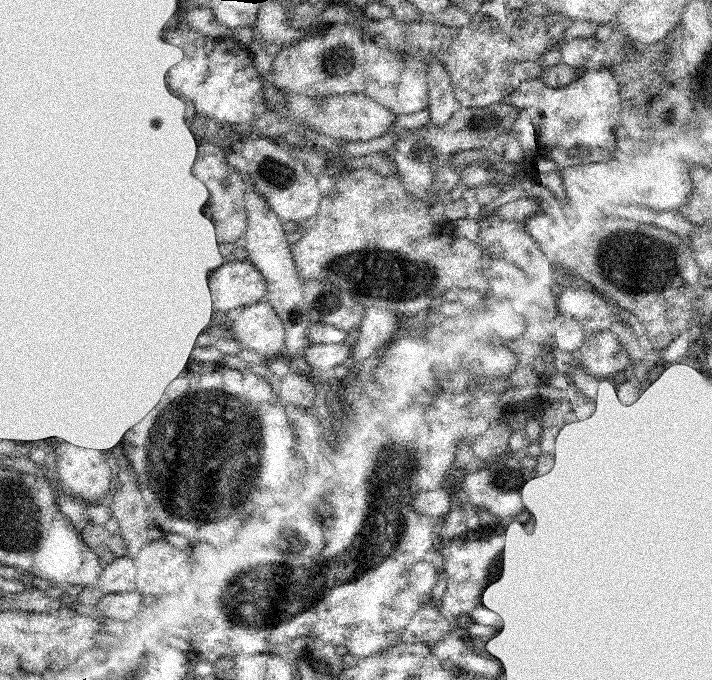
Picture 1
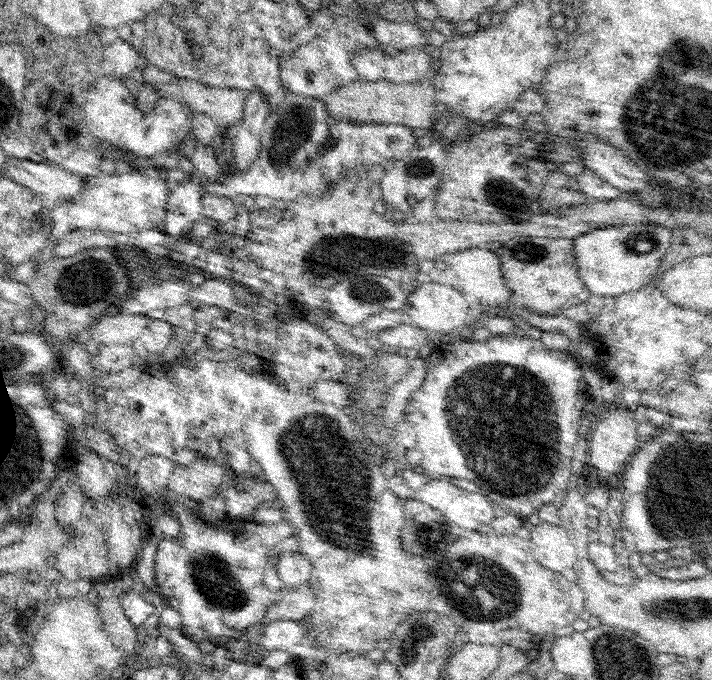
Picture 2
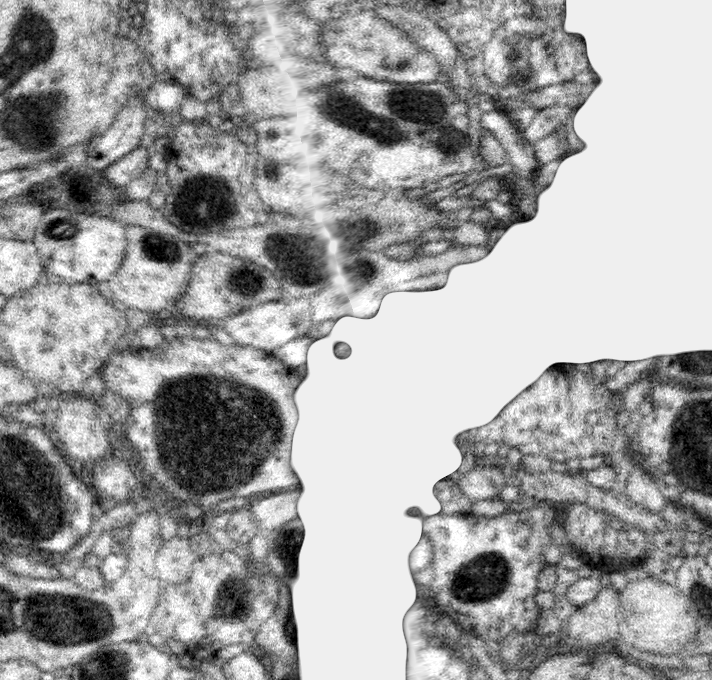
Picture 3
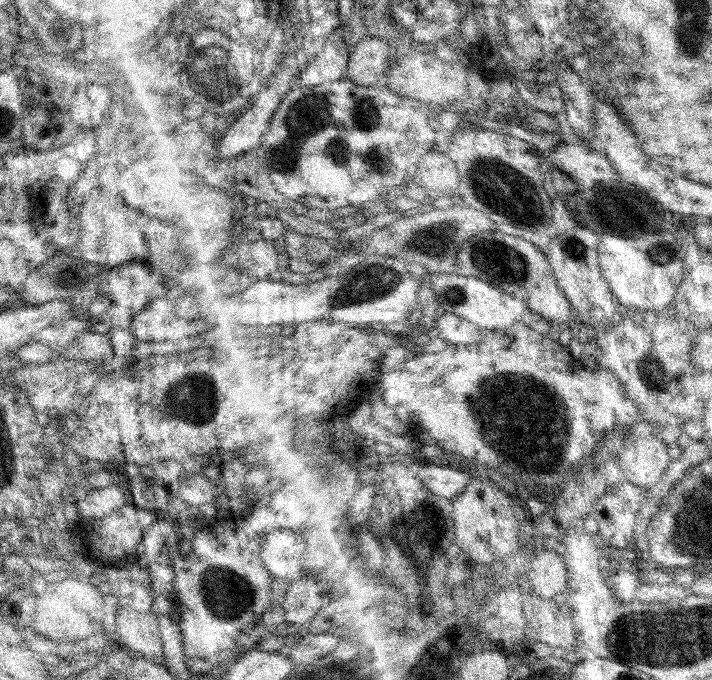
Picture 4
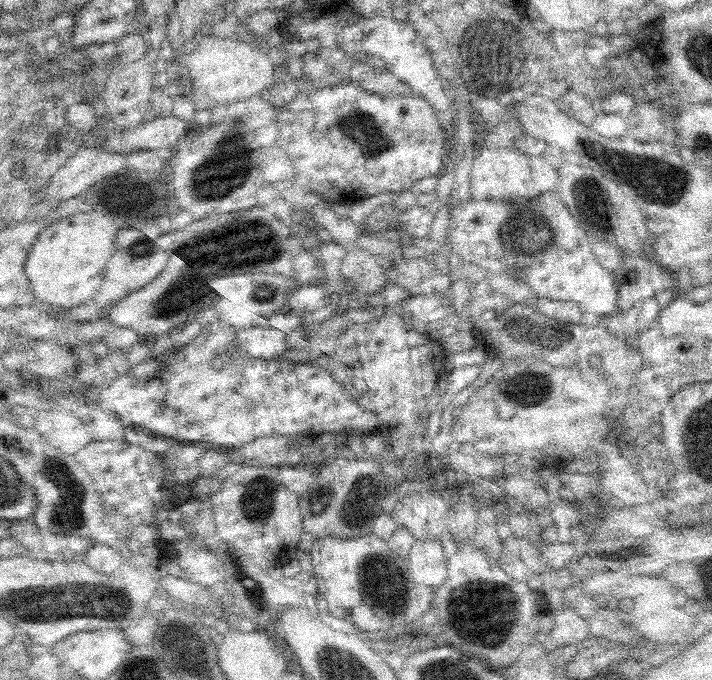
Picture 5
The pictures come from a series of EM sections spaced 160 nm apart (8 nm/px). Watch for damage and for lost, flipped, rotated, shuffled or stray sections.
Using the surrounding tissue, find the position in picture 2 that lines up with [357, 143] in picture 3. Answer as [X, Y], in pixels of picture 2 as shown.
[345, 160]

